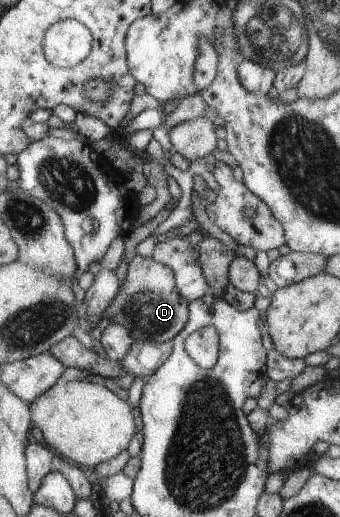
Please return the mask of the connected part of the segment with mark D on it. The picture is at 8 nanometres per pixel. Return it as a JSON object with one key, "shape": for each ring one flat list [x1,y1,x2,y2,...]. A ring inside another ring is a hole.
{"shape":[[136,254,128,264,127,278,104,313,104,318,109,318,111,324,128,327,135,341,152,339,168,342,190,321,190,303,180,294,175,272,168,265,155,261,151,256]]}

